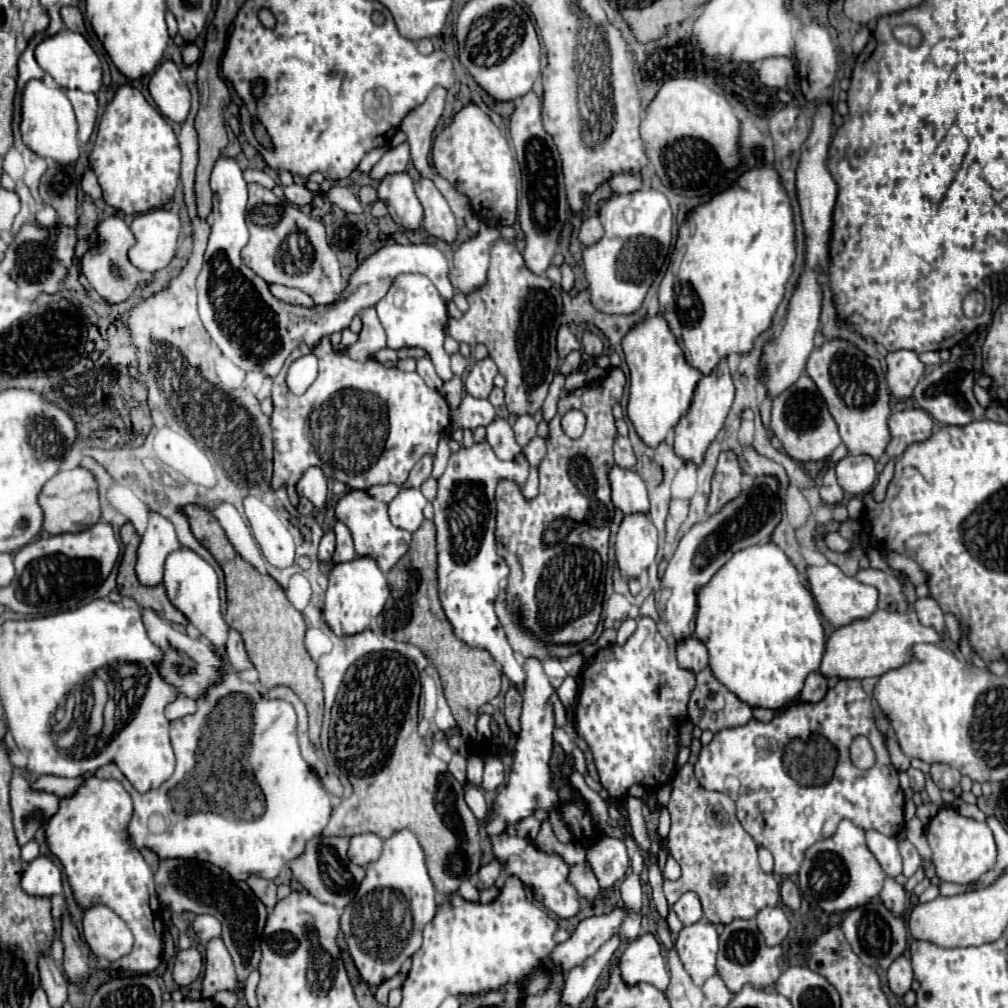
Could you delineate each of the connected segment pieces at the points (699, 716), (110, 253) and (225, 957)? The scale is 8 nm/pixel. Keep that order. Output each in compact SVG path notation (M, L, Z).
M706 667L696 675L696 685L690 693L688 719L712 733L718 733L726 727L740 727L752 719L752 709L738 701Z
M106 217L102 221L98 221L96 225L96 239L98 239L98 245L88 249L84 255L82 255L82 271L84 275L88 277L90 285L108 301L108 303L120 303L120 301L126 301L132 293L134 287L138 285L144 285L146 279L144 279L144 273L140 269L136 269L126 253L128 249L136 243L130 227L126 225L124 219L120 217Z
M212 939L206 947L206 975L202 981L202 997L212 999L218 991L236 991L238 977L232 957L222 939Z

